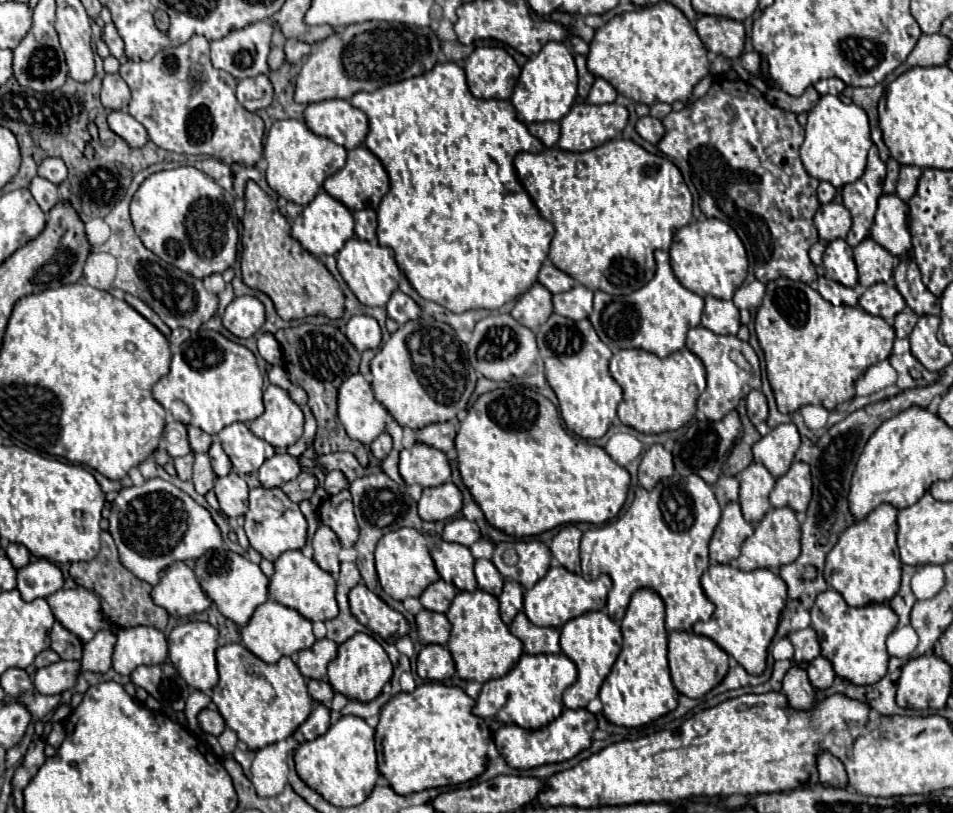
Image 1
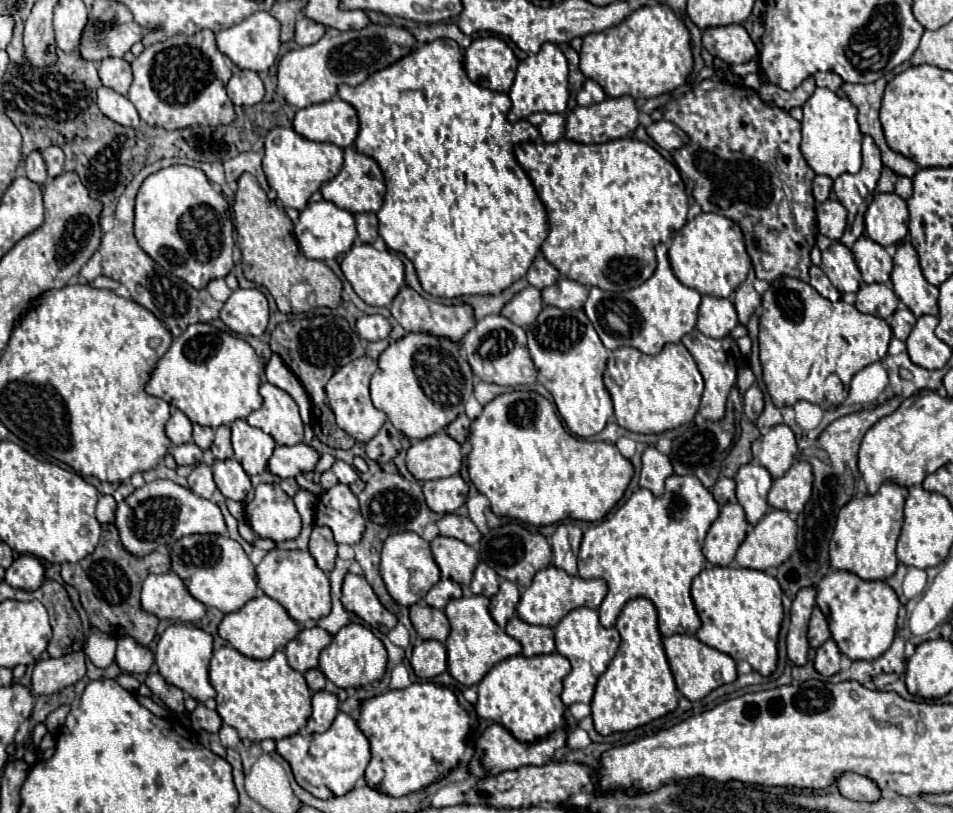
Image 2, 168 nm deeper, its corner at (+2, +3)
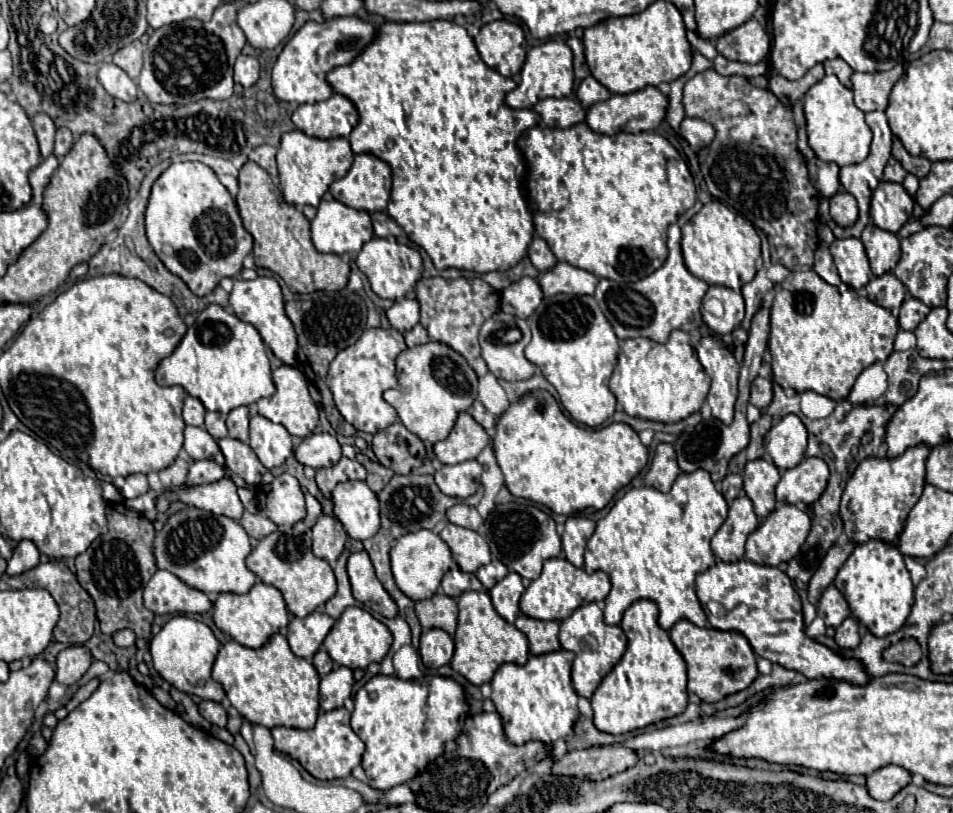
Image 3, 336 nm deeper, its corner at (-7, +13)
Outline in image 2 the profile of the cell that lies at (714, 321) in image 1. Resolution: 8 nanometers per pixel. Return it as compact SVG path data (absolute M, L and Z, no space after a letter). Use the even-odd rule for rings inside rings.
M702 296L696 328L710 338L724 338L738 324L738 314L728 298Z

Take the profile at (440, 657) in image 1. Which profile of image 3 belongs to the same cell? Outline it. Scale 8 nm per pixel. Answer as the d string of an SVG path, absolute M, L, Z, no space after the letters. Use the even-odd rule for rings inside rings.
M439 628L427 630L421 634L421 644L419 644L419 654L421 660L427 668L441 668L449 664L453 656L453 638Z

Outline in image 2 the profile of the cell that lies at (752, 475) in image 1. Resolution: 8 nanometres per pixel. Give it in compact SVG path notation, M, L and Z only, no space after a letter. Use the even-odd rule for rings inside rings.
M744 464L740 466L738 474L734 476L736 480L736 496L740 506L746 512L746 518L752 526L758 524L758 520L768 512L768 490L772 486L772 476L764 466L758 464Z

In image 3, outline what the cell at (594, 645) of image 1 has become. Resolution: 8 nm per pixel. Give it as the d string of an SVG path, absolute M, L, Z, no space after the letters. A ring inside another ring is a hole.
M583 604L579 606L569 618L561 622L559 630L559 642L563 650L575 652L573 660L573 688L577 690L579 696L591 698L599 682L613 670L613 666L621 660L621 656L627 650L627 636L619 626L609 626L603 622L603 610L595 604Z

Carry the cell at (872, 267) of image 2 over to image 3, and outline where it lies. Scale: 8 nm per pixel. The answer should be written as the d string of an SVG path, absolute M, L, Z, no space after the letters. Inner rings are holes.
M865 226L861 234L861 242L865 244L865 252L871 262L871 270L875 276L891 272L901 258L899 238L893 232L881 230L877 226Z

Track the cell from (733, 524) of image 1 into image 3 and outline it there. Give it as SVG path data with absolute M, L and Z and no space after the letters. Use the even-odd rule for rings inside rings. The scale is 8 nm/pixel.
M739 496L729 506L729 516L711 540L711 548L723 562L737 562L745 556L745 540L759 526L753 504L747 496Z

